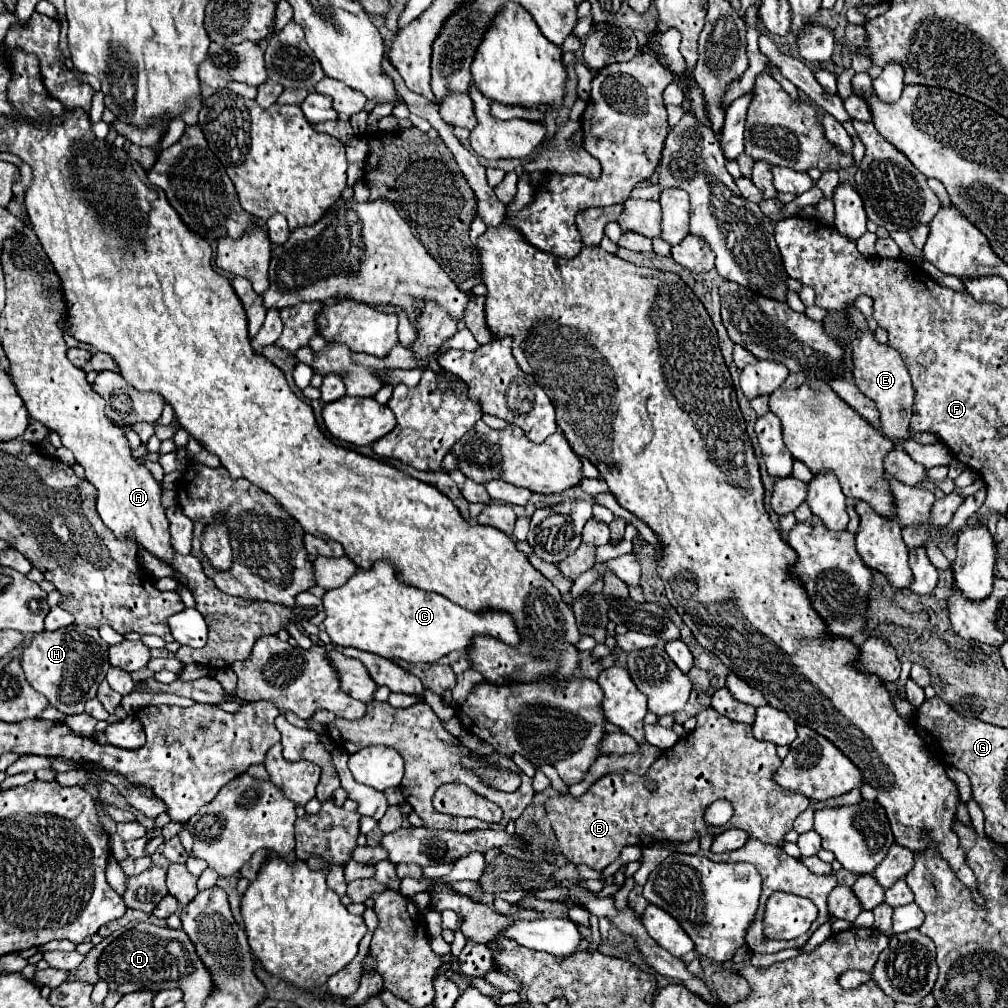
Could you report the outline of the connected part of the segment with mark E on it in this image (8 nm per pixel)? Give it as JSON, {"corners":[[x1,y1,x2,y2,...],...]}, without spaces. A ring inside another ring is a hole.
{"corners":[[871,331,859,333,857,339,853,339,851,349,853,349,853,361,855,361,855,369,853,369,855,385,859,387,861,393,865,393,865,397,869,397,875,403,879,411,881,433,889,437,895,445,901,445,905,439,913,437,909,431,909,419,911,419,913,393,915,393,911,385,911,375,901,355,893,347,877,343]]}

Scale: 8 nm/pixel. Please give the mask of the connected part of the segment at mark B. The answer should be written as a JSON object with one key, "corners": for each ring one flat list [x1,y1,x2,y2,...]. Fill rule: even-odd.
{"corners":[[705,709,697,713,695,731,683,735,649,767,647,779,659,783,655,793,645,789,643,777,615,771,593,783,581,797,549,797,545,811,563,857,599,871,613,863,627,845,653,845,667,839,687,843,695,833,701,837,707,833,719,835,731,827,747,831,753,839,779,845,783,835,793,829,795,817,809,807,809,799,773,785,773,771,781,765,775,749,773,743,755,739,751,725,729,721,715,709],[717,799,731,801,735,817,721,827,711,827,703,815,707,805]]}

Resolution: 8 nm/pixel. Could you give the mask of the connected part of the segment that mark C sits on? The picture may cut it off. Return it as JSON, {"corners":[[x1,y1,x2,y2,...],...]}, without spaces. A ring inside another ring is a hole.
{"corners":[[377,561,369,571,359,569,343,587,327,591,323,607,327,615,323,621,325,631,335,645,355,647,385,659,435,663,451,651,467,649,477,635,489,635,511,647,521,641,507,611,473,613,437,593,405,585,397,579,397,571,389,561]]}

